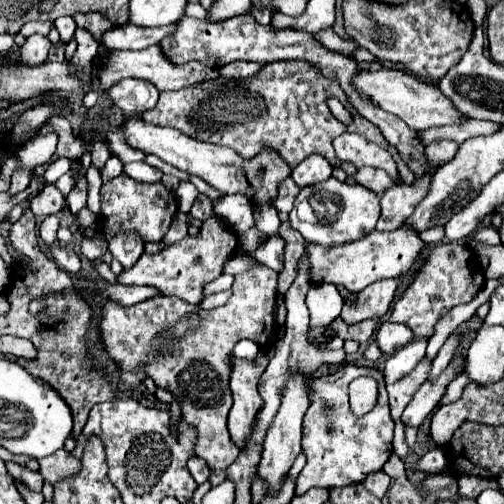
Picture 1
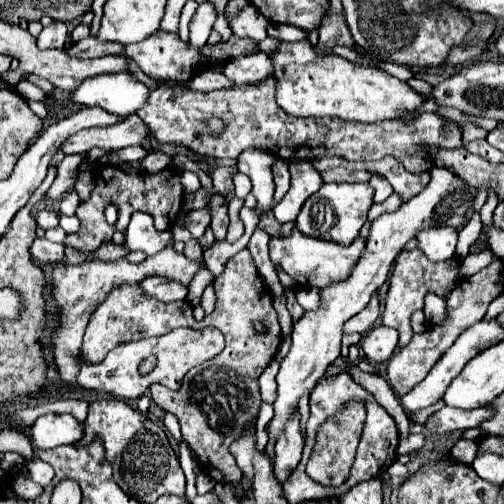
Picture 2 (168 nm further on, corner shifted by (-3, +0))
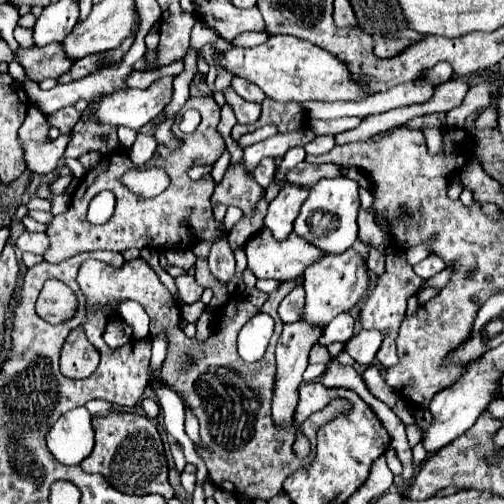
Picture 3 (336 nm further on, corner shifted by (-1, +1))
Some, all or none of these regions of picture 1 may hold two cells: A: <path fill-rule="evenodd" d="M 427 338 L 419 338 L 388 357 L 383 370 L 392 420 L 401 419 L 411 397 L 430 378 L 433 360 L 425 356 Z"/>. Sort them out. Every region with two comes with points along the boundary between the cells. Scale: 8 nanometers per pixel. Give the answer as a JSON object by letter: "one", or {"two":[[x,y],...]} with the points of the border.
{"A":{"two":[[424,355],[412,370],[387,384]]}}

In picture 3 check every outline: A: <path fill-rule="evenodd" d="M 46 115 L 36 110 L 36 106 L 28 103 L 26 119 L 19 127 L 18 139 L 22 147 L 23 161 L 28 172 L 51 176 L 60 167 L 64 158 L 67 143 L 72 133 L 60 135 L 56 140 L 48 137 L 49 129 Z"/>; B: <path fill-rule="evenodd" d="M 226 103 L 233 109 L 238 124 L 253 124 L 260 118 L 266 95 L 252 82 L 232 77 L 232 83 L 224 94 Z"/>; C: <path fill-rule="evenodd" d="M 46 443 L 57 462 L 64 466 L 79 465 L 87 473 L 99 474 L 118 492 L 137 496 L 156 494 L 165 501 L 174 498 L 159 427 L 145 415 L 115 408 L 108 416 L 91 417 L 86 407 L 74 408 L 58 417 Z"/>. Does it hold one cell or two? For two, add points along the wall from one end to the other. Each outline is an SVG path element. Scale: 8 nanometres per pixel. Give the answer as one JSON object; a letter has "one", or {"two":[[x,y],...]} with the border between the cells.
{"A":"one","B":{"two":[[230,86],[245,99],[252,100],[261,105]]},"C":{"two":[[92,417],[93,446],[91,451],[77,464]]}}

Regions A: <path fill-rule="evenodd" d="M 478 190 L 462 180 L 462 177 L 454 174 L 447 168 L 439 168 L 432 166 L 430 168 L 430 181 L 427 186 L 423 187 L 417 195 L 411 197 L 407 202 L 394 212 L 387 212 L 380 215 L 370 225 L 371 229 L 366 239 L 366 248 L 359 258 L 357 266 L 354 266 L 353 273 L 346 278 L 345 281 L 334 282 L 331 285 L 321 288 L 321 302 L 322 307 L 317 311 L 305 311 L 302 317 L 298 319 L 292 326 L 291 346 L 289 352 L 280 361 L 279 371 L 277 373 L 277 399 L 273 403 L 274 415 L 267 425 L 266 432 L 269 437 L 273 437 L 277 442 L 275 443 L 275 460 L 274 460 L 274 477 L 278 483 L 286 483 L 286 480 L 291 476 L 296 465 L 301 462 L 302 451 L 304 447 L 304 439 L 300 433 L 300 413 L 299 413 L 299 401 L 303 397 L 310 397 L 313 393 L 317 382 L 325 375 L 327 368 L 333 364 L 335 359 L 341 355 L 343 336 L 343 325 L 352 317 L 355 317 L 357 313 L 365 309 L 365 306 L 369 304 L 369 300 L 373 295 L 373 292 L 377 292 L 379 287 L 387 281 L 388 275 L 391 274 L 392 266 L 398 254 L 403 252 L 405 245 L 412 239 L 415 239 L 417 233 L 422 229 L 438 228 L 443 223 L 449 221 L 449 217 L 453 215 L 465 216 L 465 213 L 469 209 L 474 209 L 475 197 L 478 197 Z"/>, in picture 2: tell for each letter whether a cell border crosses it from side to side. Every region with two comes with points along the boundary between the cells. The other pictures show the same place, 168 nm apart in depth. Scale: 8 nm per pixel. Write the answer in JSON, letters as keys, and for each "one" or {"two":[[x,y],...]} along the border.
{"A":{"two":[[298,412],[285,423],[277,439]]}}

